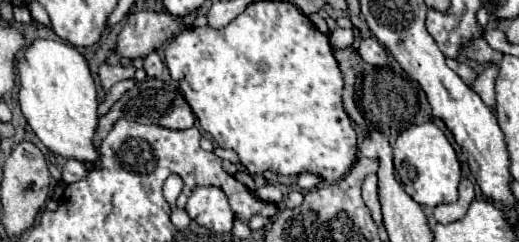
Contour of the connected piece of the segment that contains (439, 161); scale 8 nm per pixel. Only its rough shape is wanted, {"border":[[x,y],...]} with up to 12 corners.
{"border":[[433,122],[403,130],[395,176],[423,208],[457,202],[455,148]]}

